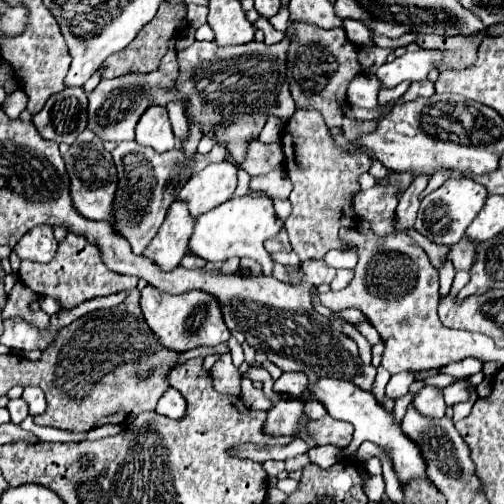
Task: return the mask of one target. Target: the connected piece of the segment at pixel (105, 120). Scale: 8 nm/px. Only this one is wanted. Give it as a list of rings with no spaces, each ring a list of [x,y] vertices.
[[[166,53],[160,67],[150,73],[128,73],[120,75],[116,79],[102,79],[100,85],[88,95],[90,107],[88,107],[88,129],[92,129],[102,141],[132,141],[134,139],[134,127],[140,119],[140,113],[152,105],[166,107],[168,103],[180,101],[186,105],[188,97],[176,89],[176,77],[178,77],[178,61],[176,53]]]

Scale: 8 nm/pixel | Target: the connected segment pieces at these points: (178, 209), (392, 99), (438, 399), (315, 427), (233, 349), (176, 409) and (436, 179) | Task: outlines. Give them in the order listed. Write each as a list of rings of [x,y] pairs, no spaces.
[[[174,201],[168,209],[168,215],[152,239],[148,243],[148,249],[144,249],[144,257],[148,257],[152,263],[156,263],[164,271],[172,271],[178,267],[180,259],[188,251],[188,241],[194,229],[194,219],[188,213],[188,207],[184,201]]]
[[[400,83],[400,85],[396,85],[394,89],[382,89],[382,91],[380,91],[380,97],[378,97],[378,103],[380,103],[380,105],[398,103],[398,101],[402,99],[402,95],[408,91],[408,87],[410,87],[410,85]]]
[[[426,385],[416,397],[414,397],[414,407],[424,413],[426,417],[444,417],[446,413],[446,403],[442,389],[434,385]]]
[[[326,415],[318,421],[306,421],[304,429],[316,441],[318,447],[334,445],[338,449],[344,449],[352,441],[352,425],[348,425],[344,421],[336,421],[330,415]]]
[[[233,336],[230,337],[230,339],[227,341],[227,344],[230,348],[232,362],[237,368],[242,364],[242,362],[245,361],[242,346],[237,342],[236,338]]]
[[[168,389],[168,391],[158,399],[158,405],[156,405],[154,411],[160,413],[160,415],[164,415],[164,417],[170,417],[170,419],[180,419],[180,417],[186,413],[186,401],[184,401],[184,397],[180,395],[180,391]]]
[[[437,172],[433,174],[426,189],[420,194],[419,199],[422,200],[426,195],[438,189],[449,176],[450,172]]]

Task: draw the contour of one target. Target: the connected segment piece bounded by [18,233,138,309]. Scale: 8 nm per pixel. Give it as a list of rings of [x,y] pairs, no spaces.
[[[68,233],[64,241],[58,243],[58,251],[50,263],[34,263],[34,261],[22,261],[18,271],[20,281],[36,291],[38,295],[52,295],[58,299],[62,309],[72,309],[80,305],[82,301],[94,299],[94,297],[106,297],[120,291],[132,291],[138,285],[136,277],[126,277],[112,273],[104,267],[104,261],[96,249],[86,237]]]

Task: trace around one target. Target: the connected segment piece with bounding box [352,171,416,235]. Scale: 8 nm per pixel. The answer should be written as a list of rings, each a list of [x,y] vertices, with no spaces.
[[[392,173],[386,185],[376,185],[368,191],[360,191],[354,197],[354,211],[360,219],[372,225],[372,231],[378,235],[388,235],[392,231],[394,207],[398,203],[398,195],[408,189],[416,175],[414,173]]]

